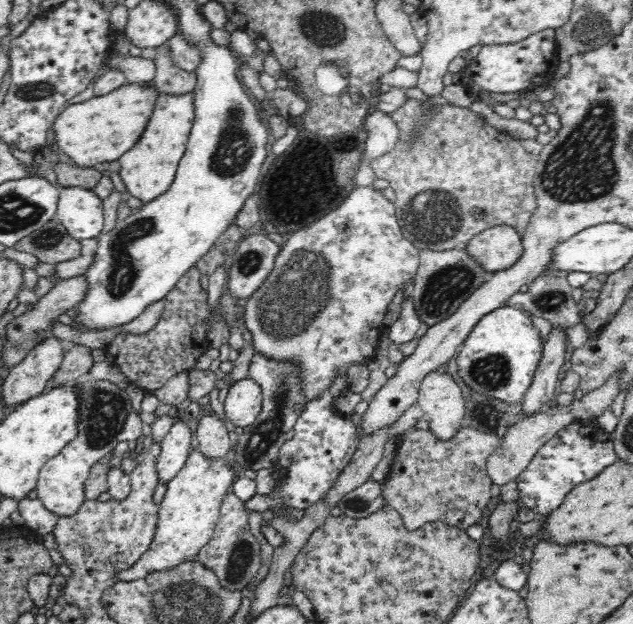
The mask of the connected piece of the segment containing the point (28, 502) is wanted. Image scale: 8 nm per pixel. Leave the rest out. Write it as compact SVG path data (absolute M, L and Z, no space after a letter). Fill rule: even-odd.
M25 497L18 502L18 512L23 517L24 527L39 535L53 532L58 518L39 499Z

